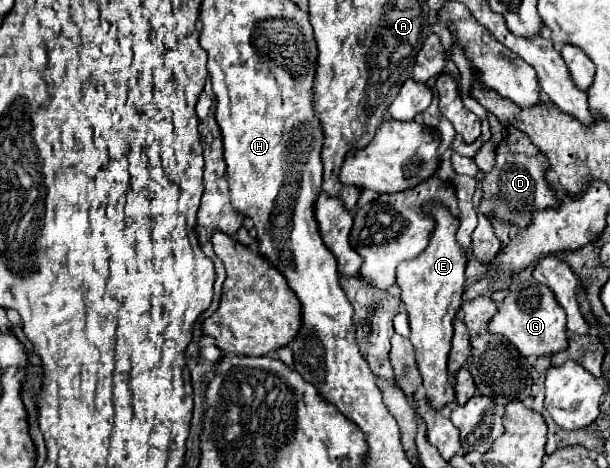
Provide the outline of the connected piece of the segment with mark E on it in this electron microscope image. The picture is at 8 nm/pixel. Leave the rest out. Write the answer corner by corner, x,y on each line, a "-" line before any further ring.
432,205
428,209
432,211
432,217
436,219
436,229
432,233
430,245
416,259
400,263
398,287
402,289
400,297
408,311
410,341
416,351
416,363
422,375
426,399
428,403
432,403
432,407
440,411
442,407
446,407
450,401
456,399
454,387
448,381
446,363
448,363
450,341
452,341
452,319
462,305
464,267
468,259
456,241
456,229
460,225
458,219
452,219
452,215
440,205

